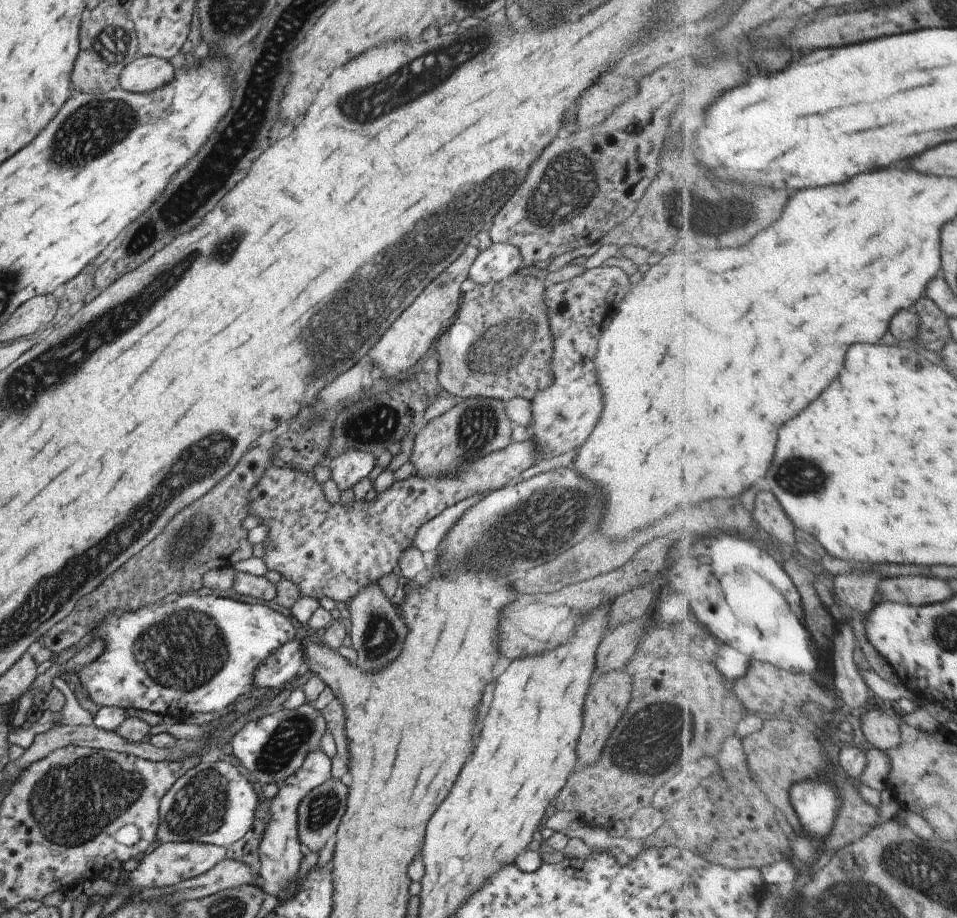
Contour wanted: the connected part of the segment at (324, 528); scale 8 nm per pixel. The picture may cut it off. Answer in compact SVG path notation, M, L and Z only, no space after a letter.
M530 436L524 442L516 442L494 454L488 454L488 458L480 458L468 468L460 470L460 474L456 476L422 478L414 474L402 482L395 481L386 492L377 494L370 502L354 499L350 502L350 506L340 503L330 504L324 497L323 484L318 483L315 476L297 469L278 468L272 465L264 472L258 486L252 488L252 494L248 494L248 500L252 504L250 515L258 516L262 520L261 524L268 526L268 536L264 540L266 550L262 560L268 570L275 570L282 574L285 580L294 582L304 597L316 600L323 597L331 598L343 608L366 586L393 572L396 564L399 564L403 551L416 538L417 531L423 524L468 496L484 494L490 490L496 491L502 485L511 484L516 476L540 463L538 450L540 448Z

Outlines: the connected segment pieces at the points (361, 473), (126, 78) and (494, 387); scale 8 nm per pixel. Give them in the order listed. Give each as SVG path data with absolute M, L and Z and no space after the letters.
M346 450L331 460L330 478L337 484L340 494L358 484L362 479L368 477L376 467L374 454L360 452L360 450Z
M138 54L122 69L119 85L131 93L150 93L172 82L174 74L174 66L168 60Z
M514 272L510 278L504 278L500 282L474 286L469 292L463 293L456 321L448 332L440 334L438 338L436 350L440 360L431 368L436 373L438 364L440 370L436 376L447 393L462 399L494 398L506 403L514 397L522 397L530 402L538 390L542 392L544 388L552 386L554 372L550 368L550 360L554 348L552 348L552 330L546 314L548 308L544 304L547 284L536 276L520 273Z

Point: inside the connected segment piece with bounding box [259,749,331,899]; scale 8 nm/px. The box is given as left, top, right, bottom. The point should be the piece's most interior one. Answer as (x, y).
(280, 857)

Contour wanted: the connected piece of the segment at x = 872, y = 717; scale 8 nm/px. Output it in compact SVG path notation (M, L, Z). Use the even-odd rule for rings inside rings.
M882 708L862 714L861 726L867 740L881 750L898 748L903 742L903 733L894 717L882 714Z

